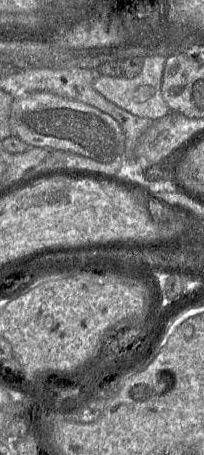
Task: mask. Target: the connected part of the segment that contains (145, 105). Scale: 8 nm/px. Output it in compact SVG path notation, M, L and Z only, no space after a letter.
M157 51L144 57L144 64L140 74L133 78L97 75L93 87L107 100L135 116L152 120L162 118L170 112L170 108L162 97L161 84L167 56L171 55L172 53L167 51Z

